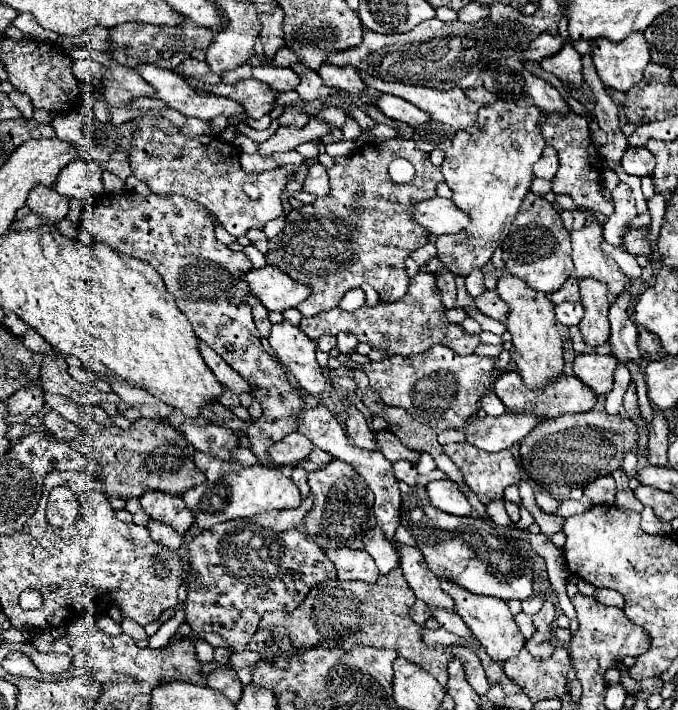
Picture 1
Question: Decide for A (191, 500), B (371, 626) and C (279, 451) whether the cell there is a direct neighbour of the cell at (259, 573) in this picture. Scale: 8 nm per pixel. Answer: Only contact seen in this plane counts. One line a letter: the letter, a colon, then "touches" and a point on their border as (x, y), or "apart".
A: touches (252, 516)
B: touches (297, 605)
C: apart

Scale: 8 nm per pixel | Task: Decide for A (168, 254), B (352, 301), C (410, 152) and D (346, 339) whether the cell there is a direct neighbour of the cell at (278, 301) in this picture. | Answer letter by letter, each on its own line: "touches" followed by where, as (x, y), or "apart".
A: touches (245, 281)
B: apart
C: touches (293, 280)
D: apart

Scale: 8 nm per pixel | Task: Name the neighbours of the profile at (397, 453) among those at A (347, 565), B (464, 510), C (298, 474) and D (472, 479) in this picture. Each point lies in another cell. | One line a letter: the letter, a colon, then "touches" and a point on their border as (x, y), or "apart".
A: apart
B: apart
C: apart
D: apart

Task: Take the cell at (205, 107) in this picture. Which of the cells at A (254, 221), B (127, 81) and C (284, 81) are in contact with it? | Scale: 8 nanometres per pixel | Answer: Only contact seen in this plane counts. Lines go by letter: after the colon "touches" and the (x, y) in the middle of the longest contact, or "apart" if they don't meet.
A: touches (177, 110)
B: touches (145, 81)
C: apart

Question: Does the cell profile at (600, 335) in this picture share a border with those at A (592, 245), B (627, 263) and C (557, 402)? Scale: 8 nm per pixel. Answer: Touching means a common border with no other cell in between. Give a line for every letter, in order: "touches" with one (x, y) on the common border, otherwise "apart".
A: touches (601, 282)
B: apart
C: apart

